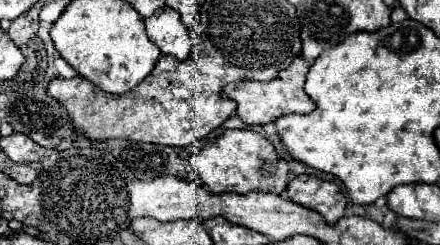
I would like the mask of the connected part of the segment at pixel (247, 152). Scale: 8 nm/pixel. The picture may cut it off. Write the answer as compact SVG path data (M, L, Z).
M226 130L214 144L202 148L196 156L196 172L202 182L216 194L236 192L246 194L252 190L264 190L280 194L288 184L288 164L278 156L274 146L258 132L252 130Z

